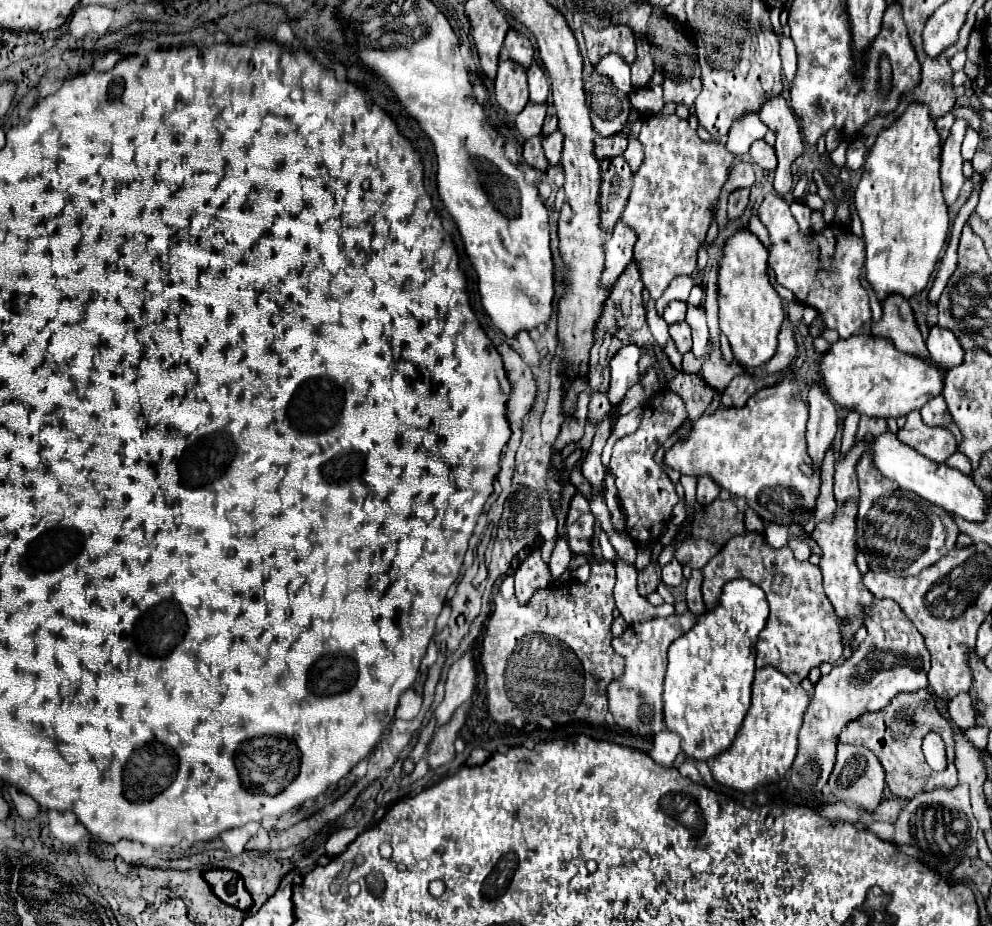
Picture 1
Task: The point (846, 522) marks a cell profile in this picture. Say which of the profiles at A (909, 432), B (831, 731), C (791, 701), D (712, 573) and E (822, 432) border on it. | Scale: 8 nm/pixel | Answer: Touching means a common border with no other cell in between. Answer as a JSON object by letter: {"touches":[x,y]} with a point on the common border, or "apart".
{"A":"apart","B":{"touches":[866,607]},"C":"apart","D":{"touches":[837,612]},"E":"apart"}

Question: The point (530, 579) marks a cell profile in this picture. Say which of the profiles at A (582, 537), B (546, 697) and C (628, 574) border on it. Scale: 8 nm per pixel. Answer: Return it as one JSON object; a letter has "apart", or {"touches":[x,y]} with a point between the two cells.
{"A":"apart","B":{"touches":[531,596]},"C":"apart"}

